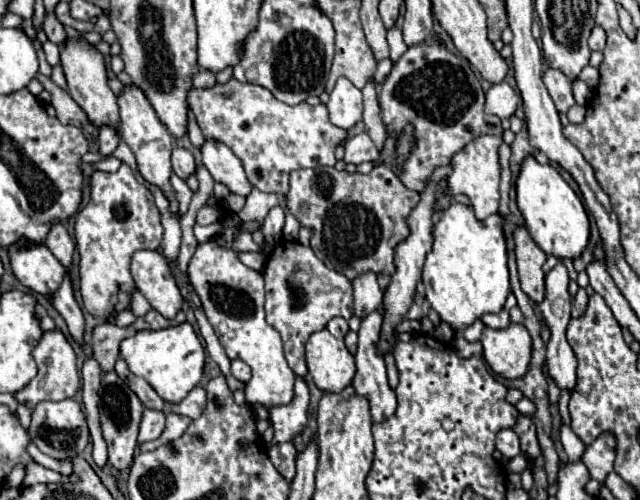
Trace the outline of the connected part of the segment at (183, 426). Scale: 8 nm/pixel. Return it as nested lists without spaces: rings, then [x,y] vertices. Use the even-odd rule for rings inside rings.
[[[167,413],[167,427],[165,427],[165,431],[161,433],[159,439],[149,441],[149,443],[143,443],[143,445],[141,445],[141,452],[153,451],[153,449],[157,449],[157,447],[161,447],[161,445],[165,445],[165,443],[169,443],[169,441],[181,437],[181,435],[187,431],[189,423],[191,423],[191,419],[185,417],[185,415]]]

